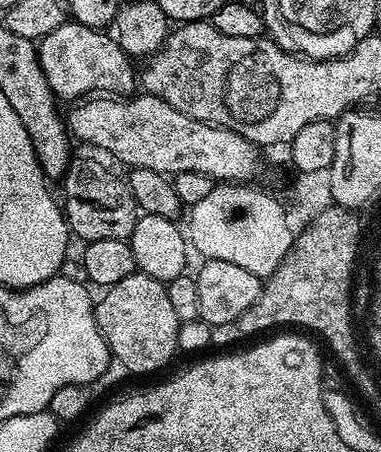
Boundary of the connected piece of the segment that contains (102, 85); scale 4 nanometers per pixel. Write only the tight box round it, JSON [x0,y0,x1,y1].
[36,20,134,100]

